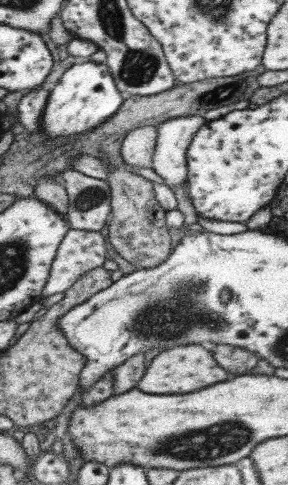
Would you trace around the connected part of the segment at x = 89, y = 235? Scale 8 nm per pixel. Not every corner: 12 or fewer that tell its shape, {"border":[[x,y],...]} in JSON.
{"border":[[69,229],[40,298],[104,263],[100,232]]}

